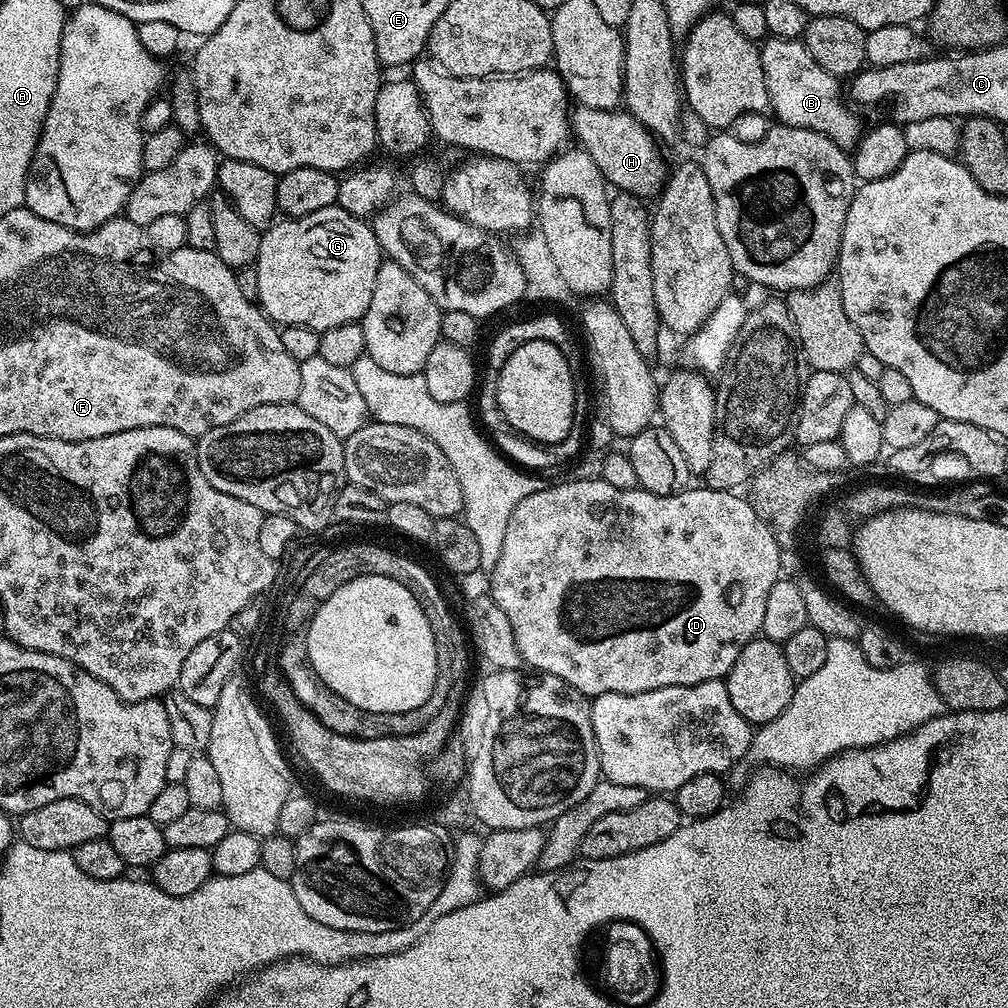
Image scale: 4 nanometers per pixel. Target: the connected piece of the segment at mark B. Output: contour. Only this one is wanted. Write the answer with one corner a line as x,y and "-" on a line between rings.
774,36
765,39
759,45
759,50
768,103
771,111
776,111
775,119
782,124
821,132
842,149
855,149
856,141
862,135
862,127
860,128
859,118
855,116
857,113
842,99
841,81
822,70
818,62
814,62
800,40
783,40

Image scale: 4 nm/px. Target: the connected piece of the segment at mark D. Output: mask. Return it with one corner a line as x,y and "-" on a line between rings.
593,478
568,480
565,484
549,483
542,490
522,498
522,502
514,506
514,514
510,514
510,526
506,526
506,538
502,541
502,555
490,569
490,595
510,620
521,661
544,672
540,674
563,682
573,693
584,698
595,698
607,692
649,692
666,686
724,680
734,662
738,662
738,654
761,635
766,597
774,582
782,576
782,551
778,542
770,534
766,522
755,513
753,505
738,495
735,491
689,486
678,494
659,496
639,486
618,490
618,486
610,486
610,482

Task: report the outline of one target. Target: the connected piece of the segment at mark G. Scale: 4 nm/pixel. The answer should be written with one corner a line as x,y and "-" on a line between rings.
333,206
323,208
322,210
314,210
314,214
306,214
295,218
280,218
275,221
261,235
260,249
258,250
258,258
255,262
255,270
258,274
258,294
255,299
258,301
258,307
273,324
283,326
285,324
293,324
294,326
306,326
312,328
315,332
325,332
330,330
330,326
342,326
343,324
355,324
363,321
366,310
370,306
370,294
374,290
374,278
378,278
378,270
382,263
382,253
376,236
372,232
372,225
367,219
359,216
352,216
344,208

